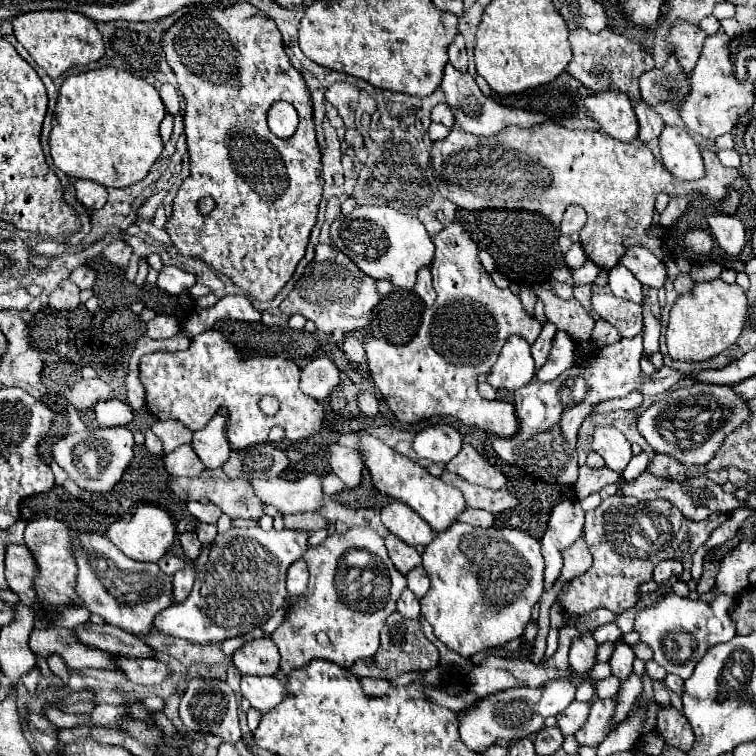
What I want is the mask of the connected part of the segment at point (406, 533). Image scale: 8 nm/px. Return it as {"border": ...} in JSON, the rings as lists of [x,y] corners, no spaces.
{"border":[[[393,500],[391,504],[383,506],[381,520],[391,534],[401,538],[409,546],[417,546],[417,544],[427,546],[435,536],[429,524],[425,524],[423,518],[419,518],[419,514],[415,514],[407,504],[399,500]]]}

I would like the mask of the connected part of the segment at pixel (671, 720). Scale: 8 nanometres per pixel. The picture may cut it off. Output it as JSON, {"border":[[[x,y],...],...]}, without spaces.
{"border":[[[665,706],[659,712],[657,732],[663,736],[665,744],[675,746],[683,752],[689,752],[693,746],[693,730],[683,714],[679,714],[673,706]]]}

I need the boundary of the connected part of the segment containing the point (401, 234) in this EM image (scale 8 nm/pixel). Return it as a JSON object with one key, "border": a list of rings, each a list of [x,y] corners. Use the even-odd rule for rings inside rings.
{"border":[[[359,206],[349,216],[339,216],[331,224],[333,246],[341,248],[361,272],[371,278],[385,278],[397,288],[411,290],[417,280],[417,272],[431,264],[433,242],[425,226],[417,218],[403,216],[389,206]]]}

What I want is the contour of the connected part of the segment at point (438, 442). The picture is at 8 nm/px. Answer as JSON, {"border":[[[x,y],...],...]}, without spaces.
{"border":[[[437,424],[423,428],[415,436],[413,450],[417,452],[419,458],[427,458],[437,464],[447,464],[451,458],[459,454],[461,444],[463,444],[463,436],[455,428]]]}

